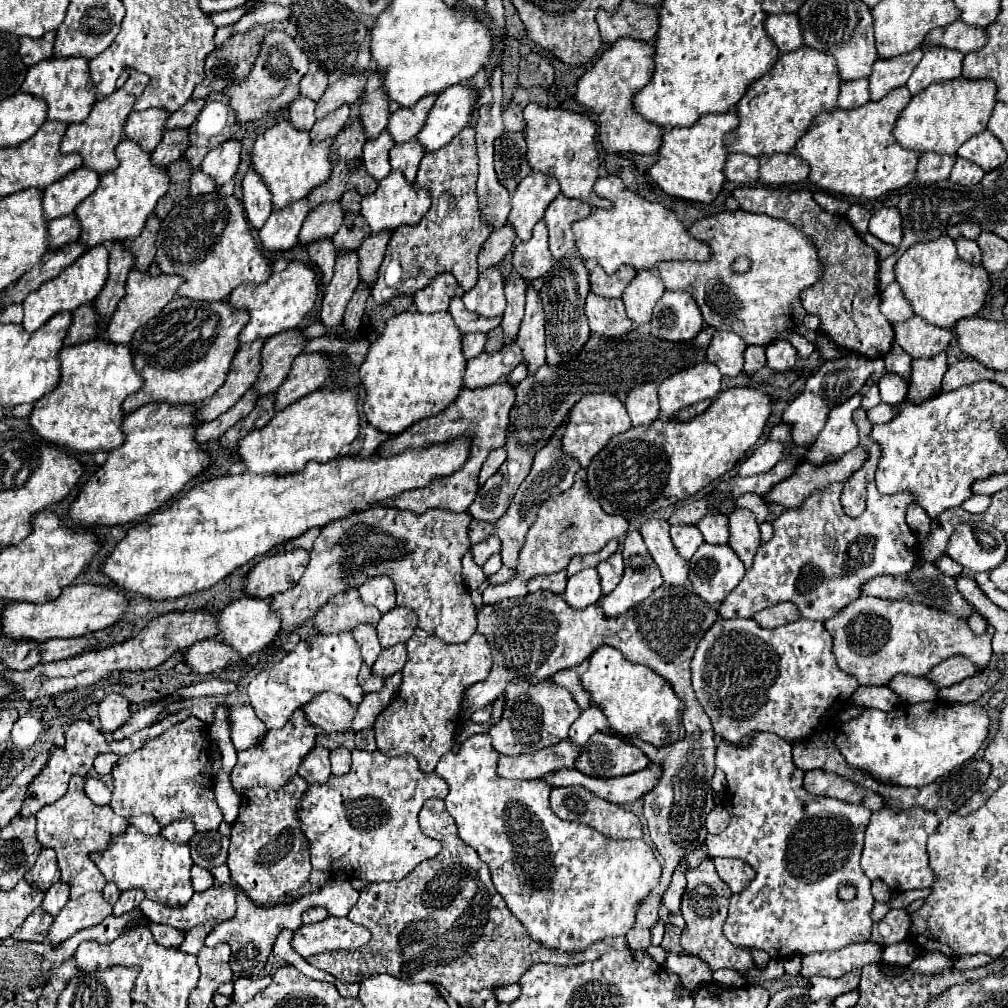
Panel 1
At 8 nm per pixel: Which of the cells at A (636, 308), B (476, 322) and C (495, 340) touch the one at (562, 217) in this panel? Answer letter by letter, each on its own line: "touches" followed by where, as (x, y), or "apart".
A: apart
B: apart
C: apart

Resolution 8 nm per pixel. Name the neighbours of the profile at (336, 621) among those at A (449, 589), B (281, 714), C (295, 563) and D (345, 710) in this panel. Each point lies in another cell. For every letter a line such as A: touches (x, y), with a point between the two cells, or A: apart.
A: touches (332, 597)
B: touches (334, 633)
C: apart
D: apart

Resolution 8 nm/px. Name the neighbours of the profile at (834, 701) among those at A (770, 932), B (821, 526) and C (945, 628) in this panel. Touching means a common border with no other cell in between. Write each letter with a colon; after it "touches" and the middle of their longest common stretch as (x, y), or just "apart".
A: touches (774, 733)
B: touches (734, 618)
C: touches (835, 657)

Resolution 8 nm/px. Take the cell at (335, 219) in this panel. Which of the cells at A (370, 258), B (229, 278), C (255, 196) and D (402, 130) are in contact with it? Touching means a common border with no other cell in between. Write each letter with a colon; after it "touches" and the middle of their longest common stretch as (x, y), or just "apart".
A: apart
B: apart
C: apart
D: apart

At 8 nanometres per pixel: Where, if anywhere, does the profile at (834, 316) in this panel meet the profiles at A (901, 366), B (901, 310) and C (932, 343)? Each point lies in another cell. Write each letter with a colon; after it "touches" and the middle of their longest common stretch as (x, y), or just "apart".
A: touches (889, 349)
B: touches (882, 312)
C: touches (893, 333)

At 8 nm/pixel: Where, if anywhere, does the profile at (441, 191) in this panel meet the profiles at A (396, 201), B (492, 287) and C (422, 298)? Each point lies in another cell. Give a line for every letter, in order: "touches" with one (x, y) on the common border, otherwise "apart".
A: touches (426, 210)
B: touches (474, 284)
C: touches (440, 272)

